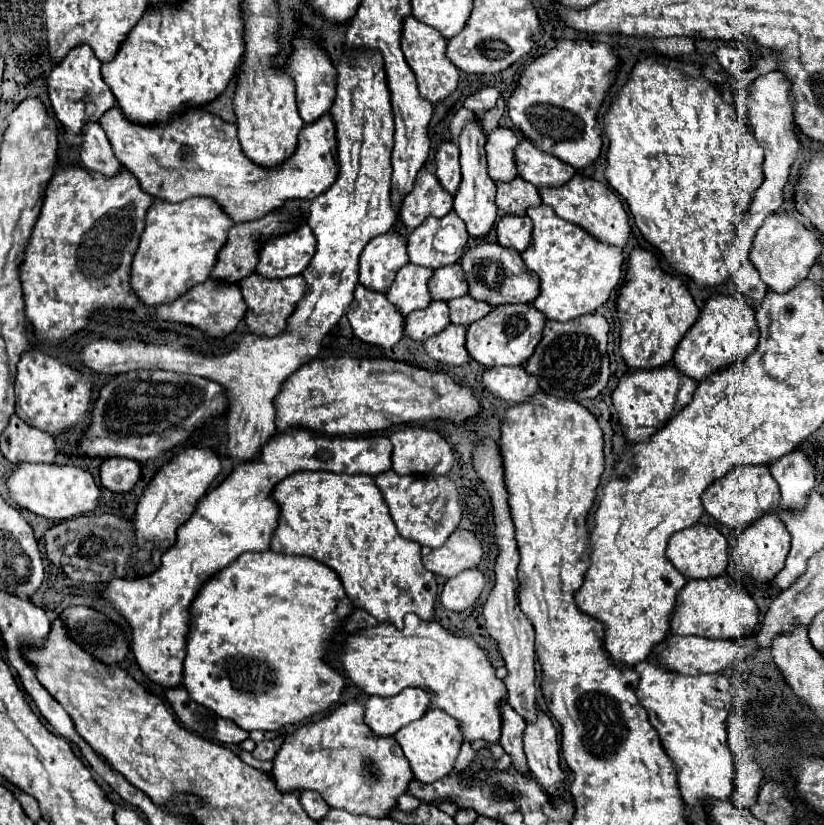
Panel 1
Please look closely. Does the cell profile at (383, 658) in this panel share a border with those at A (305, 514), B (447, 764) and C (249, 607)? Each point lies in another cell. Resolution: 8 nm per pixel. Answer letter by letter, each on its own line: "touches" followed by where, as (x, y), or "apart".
A: touches (403, 620)
B: touches (452, 717)
C: touches (342, 672)

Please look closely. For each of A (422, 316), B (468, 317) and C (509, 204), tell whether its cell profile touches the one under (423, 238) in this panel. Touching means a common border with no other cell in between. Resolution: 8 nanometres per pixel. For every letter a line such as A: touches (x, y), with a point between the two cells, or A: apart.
A: apart
B: apart
C: apart

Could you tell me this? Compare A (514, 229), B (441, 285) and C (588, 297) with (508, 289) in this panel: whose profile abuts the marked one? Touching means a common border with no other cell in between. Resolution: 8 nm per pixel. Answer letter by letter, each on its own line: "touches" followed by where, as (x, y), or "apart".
A: touches (508, 247)
B: touches (464, 276)
C: touches (533, 274)

